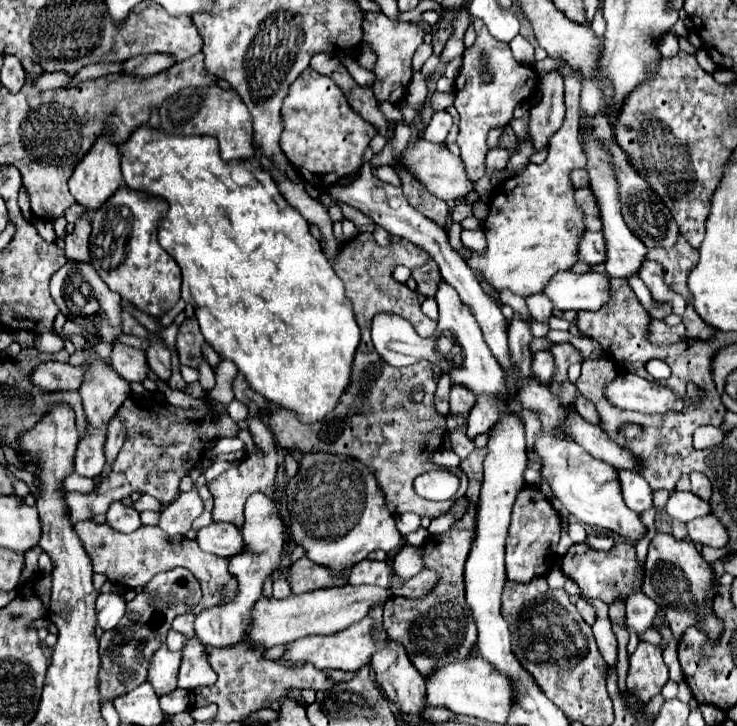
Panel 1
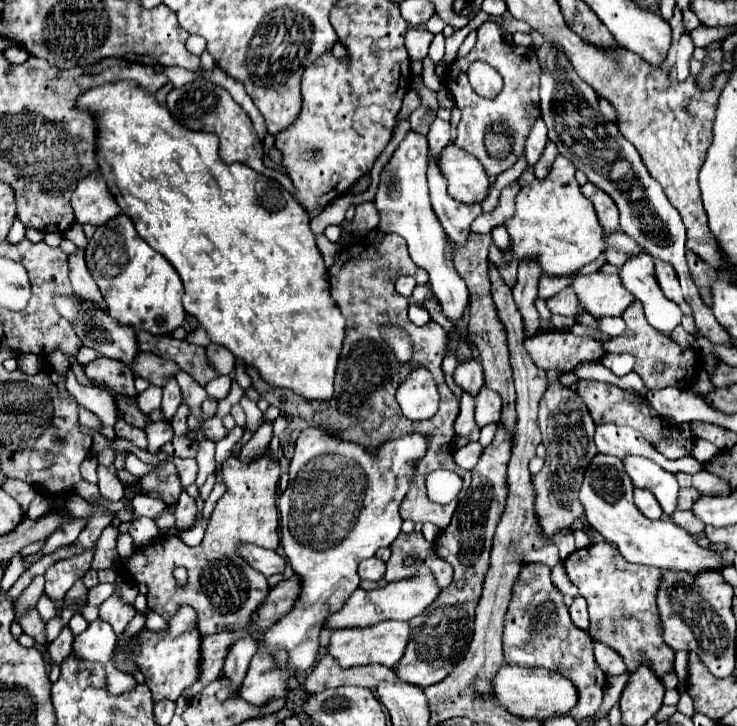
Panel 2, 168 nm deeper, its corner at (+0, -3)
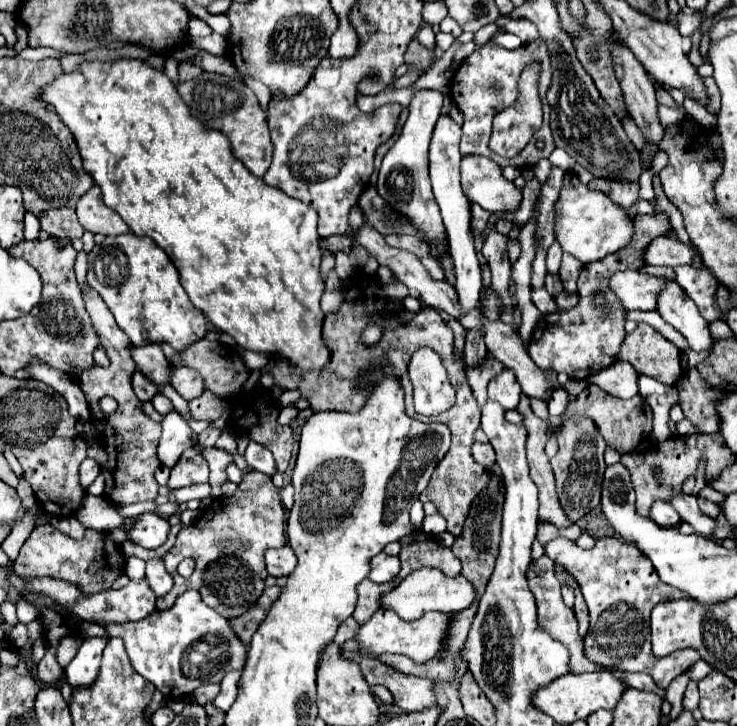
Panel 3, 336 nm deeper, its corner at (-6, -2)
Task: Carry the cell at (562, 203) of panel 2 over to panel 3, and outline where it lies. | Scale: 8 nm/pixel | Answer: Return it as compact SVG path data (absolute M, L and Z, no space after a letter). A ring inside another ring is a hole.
M568 172L564 176L564 186L556 202L556 240L564 246L568 254L576 256L582 264L596 262L628 246L632 234L634 224L624 208L614 204L604 192L590 190L576 178L574 172Z

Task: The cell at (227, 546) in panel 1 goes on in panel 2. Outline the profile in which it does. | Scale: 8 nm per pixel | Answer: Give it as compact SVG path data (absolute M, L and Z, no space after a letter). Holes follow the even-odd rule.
M242 543L236 547L236 553L246 559L246 563L260 571L262 575L270 577L274 573L282 573L284 567L286 567L286 561L276 553L276 551L270 551L270 549L264 549L264 547L258 547L258 545L252 545L252 543Z

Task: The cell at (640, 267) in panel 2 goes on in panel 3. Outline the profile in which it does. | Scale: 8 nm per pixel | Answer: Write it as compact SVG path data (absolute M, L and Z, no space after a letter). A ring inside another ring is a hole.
M674 280L666 282L668 284L658 298L660 316L688 340L690 350L698 353L702 350L712 350L714 338L710 334L708 322L700 316L696 304L688 298L688 294L684 294L684 290Z

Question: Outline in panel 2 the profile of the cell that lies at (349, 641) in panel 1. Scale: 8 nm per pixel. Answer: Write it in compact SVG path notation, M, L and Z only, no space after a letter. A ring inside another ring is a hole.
M382 621L374 627L366 629L342 629L334 631L330 643L326 647L328 655L332 655L340 667L354 667L354 665L386 665L392 667L402 657L408 643L408 625L402 621Z

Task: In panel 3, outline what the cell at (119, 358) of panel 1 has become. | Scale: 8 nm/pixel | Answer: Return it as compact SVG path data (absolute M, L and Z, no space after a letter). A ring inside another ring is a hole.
M172 368L172 386L174 390L184 398L184 400L194 400L204 392L204 380L200 378L200 374L196 374L196 370L190 368Z

